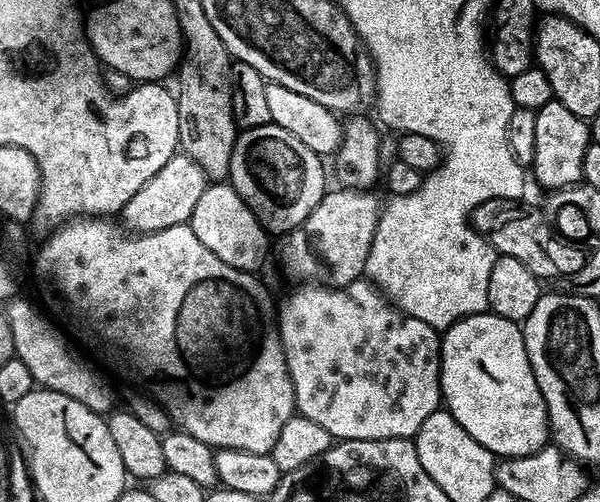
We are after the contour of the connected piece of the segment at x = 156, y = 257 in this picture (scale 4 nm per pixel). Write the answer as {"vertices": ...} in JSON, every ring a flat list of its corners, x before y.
{"vertices":[[79,217,75,221,66,221,64,225,52,230,37,253,37,277,45,284,49,297,57,309,65,312,65,317,105,357,110,357,117,365,130,369,145,385,153,385,152,396,160,402,184,432,203,439,203,443,218,449,238,449,272,454,275,441,283,431,283,425,295,415,297,400,293,390,293,380,285,362,285,352,281,346,281,334,275,320,275,301,256,280,254,274,244,273,235,267,227,267,219,255,215,255,195,235,188,225,167,227,163,231,127,235,116,220,103,217]]}

